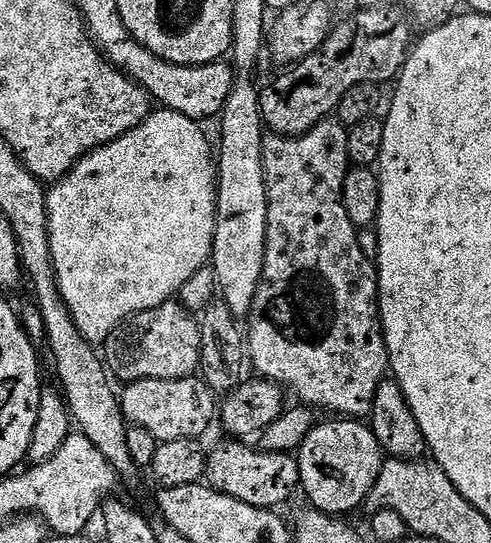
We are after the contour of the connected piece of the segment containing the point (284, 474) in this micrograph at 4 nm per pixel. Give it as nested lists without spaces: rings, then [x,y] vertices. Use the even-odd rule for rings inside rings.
[[[228,442],[221,448],[216,448],[207,457],[206,480],[216,491],[234,498],[238,502],[246,502],[255,508],[279,509],[300,488],[300,461],[295,455],[287,452],[266,452],[252,448],[244,442]]]

